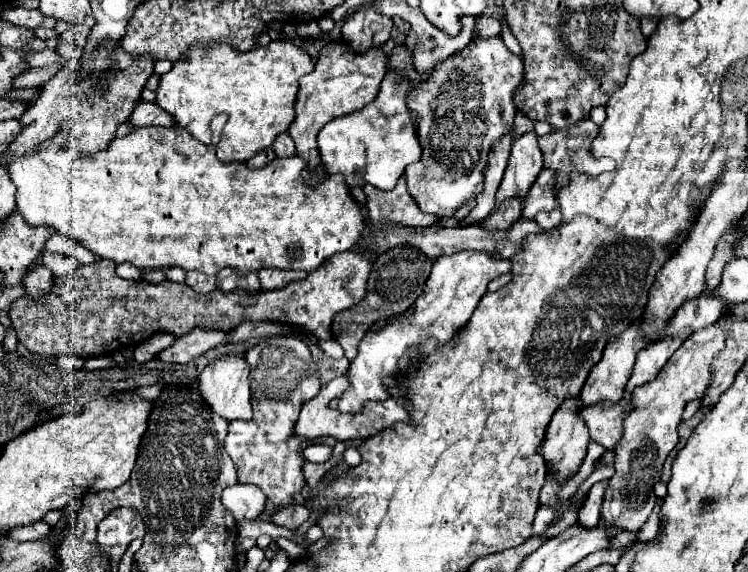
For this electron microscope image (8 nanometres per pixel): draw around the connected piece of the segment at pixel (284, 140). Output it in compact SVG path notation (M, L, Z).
M279 135L273 143L273 149L275 149L277 157L293 157L295 155L295 143L289 135Z

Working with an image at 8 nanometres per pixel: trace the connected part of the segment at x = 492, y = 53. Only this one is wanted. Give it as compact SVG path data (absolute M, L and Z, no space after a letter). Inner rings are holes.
M501 37L479 39L465 47L459 55L451 55L437 65L437 71L427 83L419 83L413 95L409 95L409 111L417 115L417 133L423 147L423 157L419 163L413 163L405 169L409 195L415 199L417 207L425 213L437 217L453 217L455 209L467 203L471 197L477 197L483 189L483 169L487 165L487 153L495 139L509 133L513 127L515 105L513 89L523 81L523 61L519 55L513 55Z

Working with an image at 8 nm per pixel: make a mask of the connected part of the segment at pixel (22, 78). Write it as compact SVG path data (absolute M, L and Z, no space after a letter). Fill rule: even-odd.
M51 67L51 69L29 69L29 71L25 71L23 75L19 75L17 79L13 79L13 87L15 87L15 89L39 87L41 83L49 81L49 79L55 75L53 69L57 69L57 67Z

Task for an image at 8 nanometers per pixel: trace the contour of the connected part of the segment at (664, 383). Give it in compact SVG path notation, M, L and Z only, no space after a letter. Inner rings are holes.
M723 319L713 323L713 327L705 327L693 333L673 353L669 363L661 369L661 373L653 381L637 387L631 393L631 401L635 409L625 417L623 439L613 449L615 475L611 477L601 507L601 519L607 527L639 531L647 521L647 517L651 515L653 505L657 501L653 485L661 479L661 467L669 451L679 441L677 425L681 423L683 409L689 401L701 399L705 387L709 387L709 383L713 381L711 365L713 359L719 355L719 351L723 351L725 347L725 335L727 335L727 327Z

